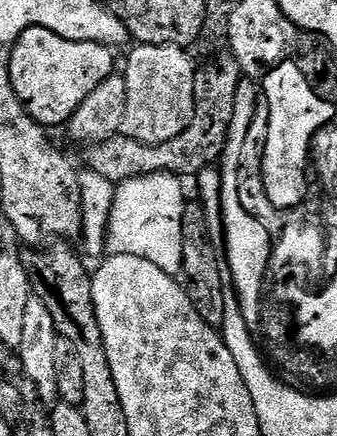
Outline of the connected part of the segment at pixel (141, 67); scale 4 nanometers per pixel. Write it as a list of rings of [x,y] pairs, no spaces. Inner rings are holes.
[[[136,44],[134,48],[122,74],[127,92],[122,136],[146,145],[169,143],[189,127],[195,114],[197,65],[191,62],[190,52],[178,45]]]

